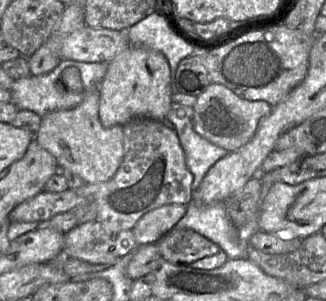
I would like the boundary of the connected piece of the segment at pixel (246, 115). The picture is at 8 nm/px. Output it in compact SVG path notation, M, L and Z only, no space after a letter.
M211 83L197 96L197 102L193 107L193 126L202 138L231 153L253 138L259 124L268 116L271 108L272 106L265 101L249 101L221 84Z

